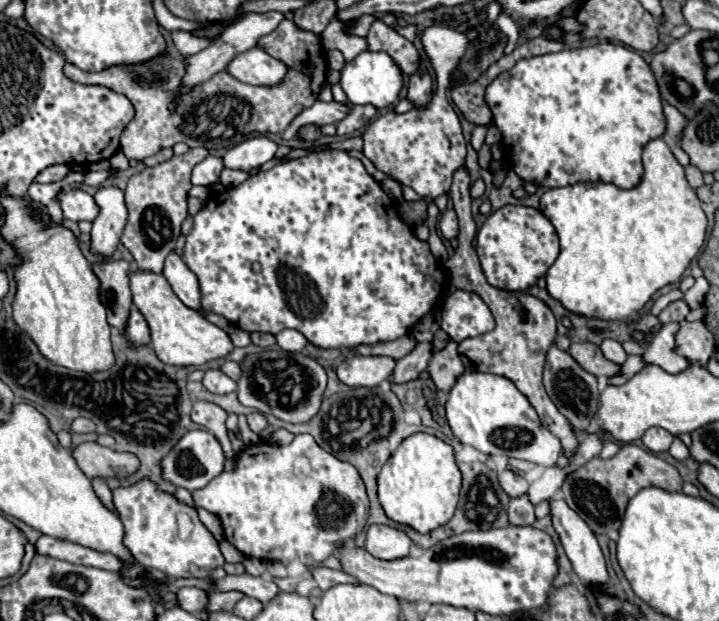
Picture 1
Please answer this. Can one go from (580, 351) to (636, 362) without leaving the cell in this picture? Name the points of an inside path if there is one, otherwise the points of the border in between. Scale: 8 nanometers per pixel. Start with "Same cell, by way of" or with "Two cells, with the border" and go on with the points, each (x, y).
Two cells, with the border (605, 379), (607, 377), (615, 376), (616, 374), (618, 374), (618, 372), (620, 371), (620, 365)

